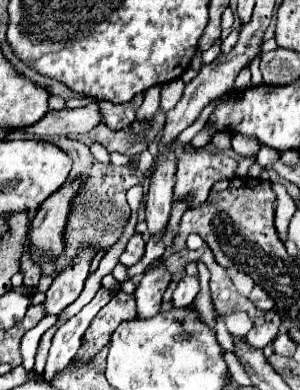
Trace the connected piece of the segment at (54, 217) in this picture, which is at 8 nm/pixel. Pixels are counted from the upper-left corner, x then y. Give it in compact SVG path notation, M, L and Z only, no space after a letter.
M80 180L62 186L40 206L40 210L32 220L32 226L30 226L32 242L40 246L44 252L48 252L52 258L58 258L64 248L62 230L70 212L70 200L76 196L78 186L80 186Z

